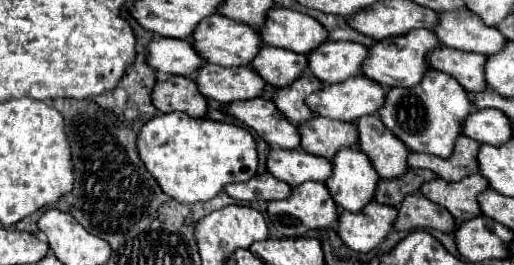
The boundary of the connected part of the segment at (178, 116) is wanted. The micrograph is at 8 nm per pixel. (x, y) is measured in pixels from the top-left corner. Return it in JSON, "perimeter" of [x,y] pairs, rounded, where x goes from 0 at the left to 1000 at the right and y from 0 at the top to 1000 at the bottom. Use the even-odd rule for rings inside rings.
{"perimeter":[[[352,423],[313,430],[290,453],[274,483],[267,558],[313,717],[348,762],[411,755],[442,694],[492,672],[504,619],[500,536],[481,483],[407,445],[375,445]]]}

